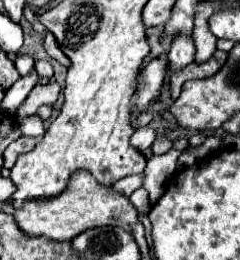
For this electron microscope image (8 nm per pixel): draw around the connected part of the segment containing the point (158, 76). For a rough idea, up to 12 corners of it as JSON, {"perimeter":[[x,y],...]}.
{"perimeter":[[154,59],[140,73],[134,105],[146,109],[156,101],[166,59]]}

